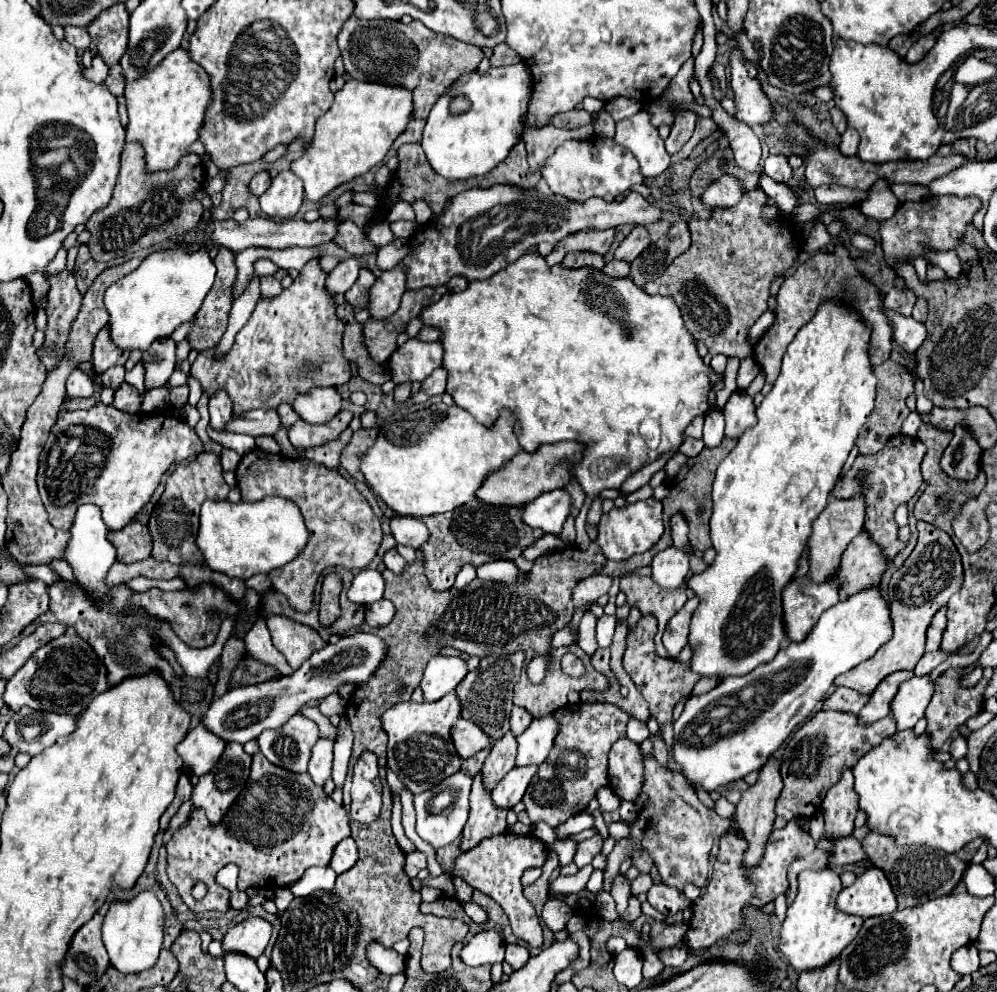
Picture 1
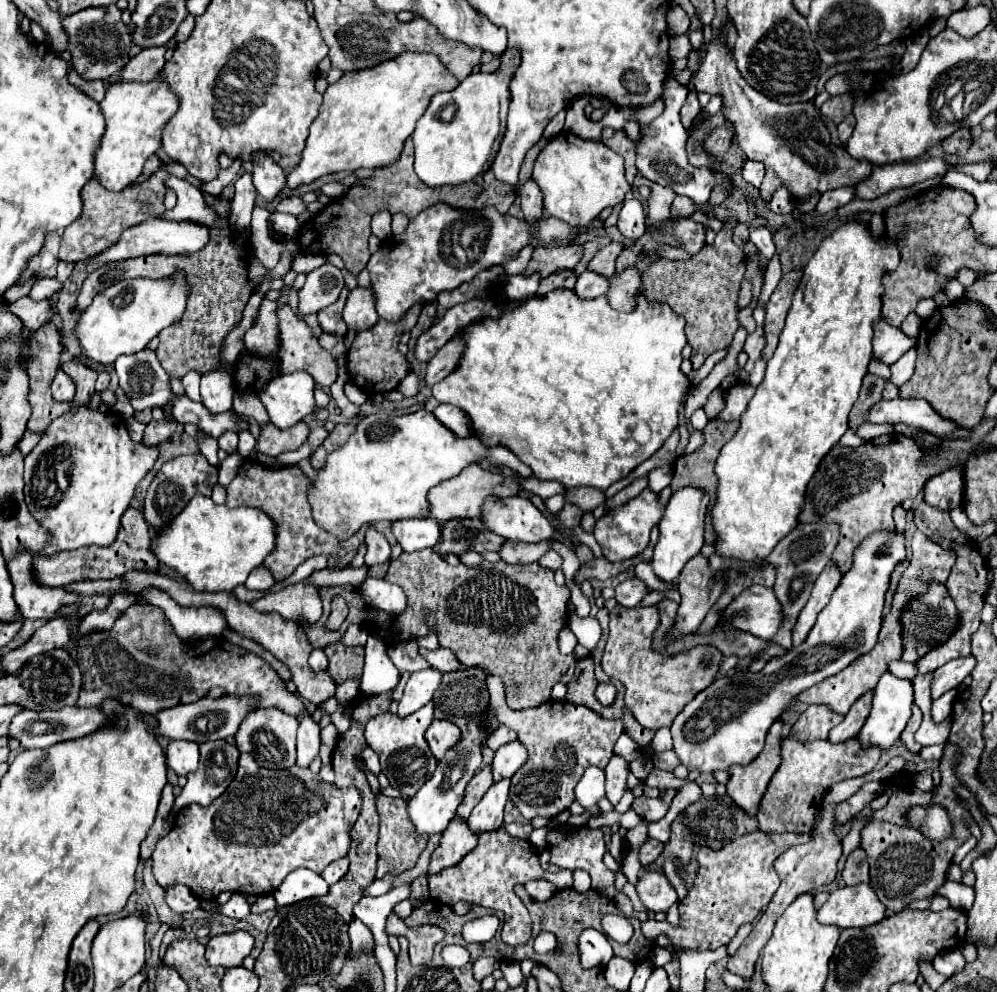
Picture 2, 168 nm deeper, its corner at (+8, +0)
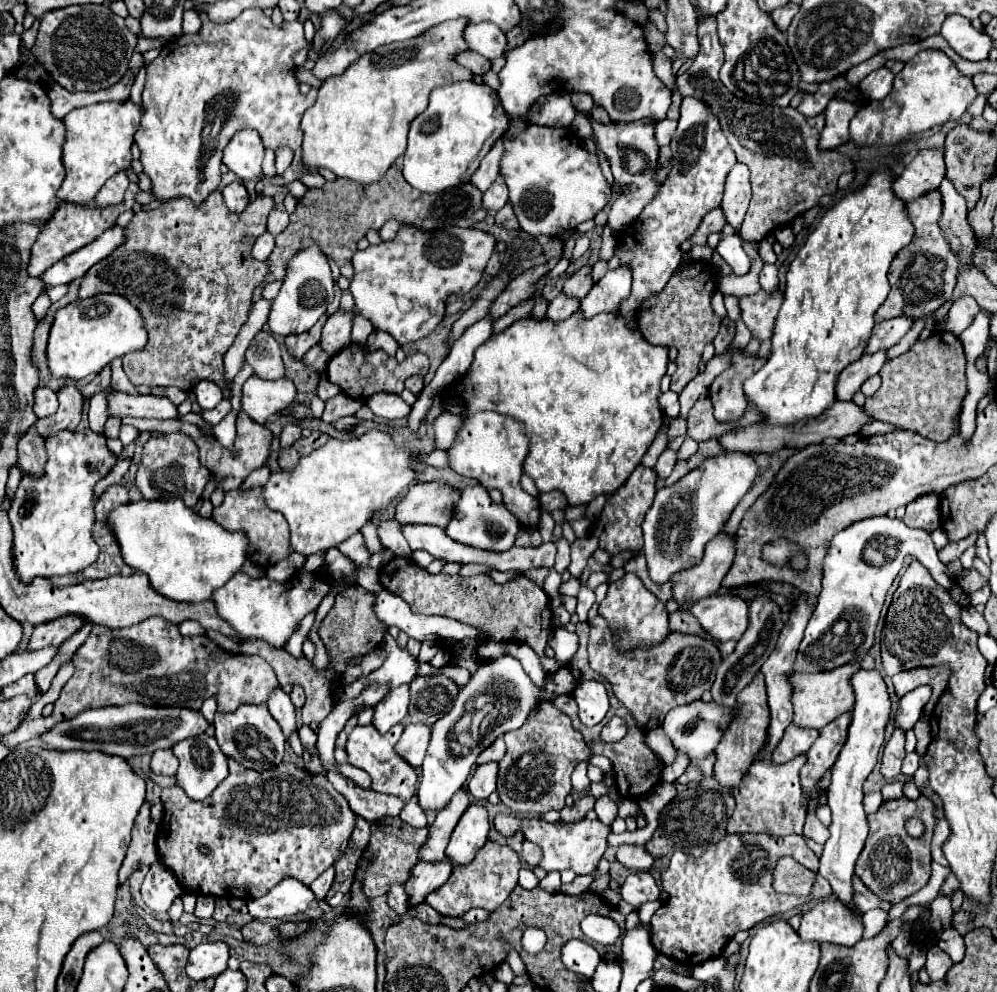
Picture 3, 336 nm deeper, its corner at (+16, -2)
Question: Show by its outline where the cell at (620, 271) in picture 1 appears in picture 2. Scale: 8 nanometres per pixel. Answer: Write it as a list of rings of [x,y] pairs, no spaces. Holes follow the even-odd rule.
[[[584,271],[578,281],[576,281],[576,287],[574,291],[584,297],[584,299],[592,299],[592,297],[600,297],[608,291],[610,287],[610,279],[608,277],[600,277],[598,273],[592,273],[592,271]]]

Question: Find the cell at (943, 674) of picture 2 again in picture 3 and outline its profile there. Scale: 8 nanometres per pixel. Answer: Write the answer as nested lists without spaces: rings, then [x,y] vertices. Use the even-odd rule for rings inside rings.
[[[922,685],[918,689],[914,689],[912,693],[904,695],[898,703],[898,711],[894,713],[894,727],[896,729],[912,729],[916,725],[916,721],[922,715],[922,707],[926,705],[928,697],[930,697],[932,689],[928,685]]]

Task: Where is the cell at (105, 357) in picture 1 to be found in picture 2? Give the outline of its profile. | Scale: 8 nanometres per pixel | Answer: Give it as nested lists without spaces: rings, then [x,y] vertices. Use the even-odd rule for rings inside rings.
[[[84,357],[66,361],[66,363],[62,365],[62,369],[64,369],[64,371],[74,379],[74,383],[76,383],[76,397],[74,397],[74,407],[72,407],[72,409],[76,409],[78,405],[88,405],[88,399],[90,399],[90,397],[94,395],[94,391],[96,391],[96,389],[94,389],[94,383],[96,383],[98,373],[84,363]]]

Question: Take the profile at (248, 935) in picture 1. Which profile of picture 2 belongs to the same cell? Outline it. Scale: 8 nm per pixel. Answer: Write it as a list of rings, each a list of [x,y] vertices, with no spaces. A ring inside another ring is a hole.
[[[248,931],[214,935],[206,943],[206,959],[210,965],[238,967],[254,949],[254,937]]]

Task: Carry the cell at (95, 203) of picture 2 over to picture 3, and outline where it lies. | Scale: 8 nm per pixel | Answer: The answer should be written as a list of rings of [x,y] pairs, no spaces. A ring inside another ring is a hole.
[[[130,183],[130,187],[126,189],[126,195],[124,195],[124,201],[118,205],[112,205],[112,207],[106,207],[106,209],[88,209],[88,207],[82,207],[82,205],[76,205],[76,203],[62,203],[56,211],[56,215],[42,227],[36,243],[32,245],[32,255],[30,255],[30,263],[28,263],[28,275],[32,277],[40,277],[52,263],[60,261],[62,257],[82,249],[84,245],[92,243],[102,231],[114,227],[114,221],[120,213],[132,209],[136,203],[134,203],[134,195],[138,191],[138,185],[136,183]]]

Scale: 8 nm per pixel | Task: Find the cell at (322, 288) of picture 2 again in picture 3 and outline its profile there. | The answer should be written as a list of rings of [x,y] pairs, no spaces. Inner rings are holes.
[[[316,245],[304,247],[286,265],[286,275],[282,279],[280,293],[272,299],[270,305],[268,327],[274,335],[284,335],[284,337],[304,333],[326,313],[326,307],[332,303],[332,299],[334,299],[334,283],[328,257]],[[306,297],[310,297],[310,305],[306,303]]]

